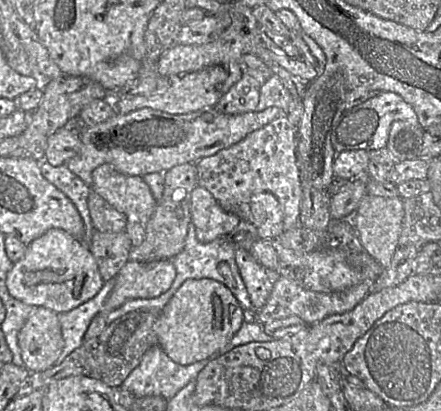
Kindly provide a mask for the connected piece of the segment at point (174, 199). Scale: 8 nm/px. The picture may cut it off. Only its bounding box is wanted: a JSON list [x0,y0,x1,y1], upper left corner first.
[128,163,198,261]

